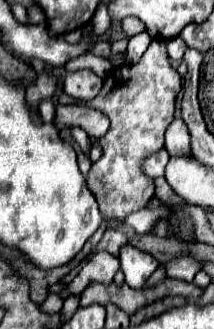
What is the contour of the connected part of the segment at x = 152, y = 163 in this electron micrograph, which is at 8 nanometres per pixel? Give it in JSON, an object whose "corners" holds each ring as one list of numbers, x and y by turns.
{"corners":[[161,149,159,153,153,153,149,157,149,161,143,165,145,173,149,173,149,177,163,177,165,175,165,167,169,163,169,153,165,149]]}

